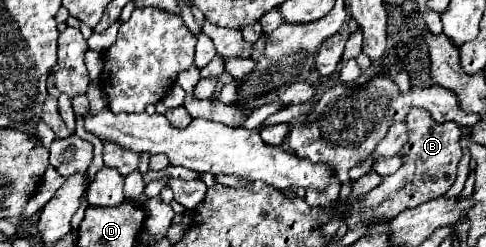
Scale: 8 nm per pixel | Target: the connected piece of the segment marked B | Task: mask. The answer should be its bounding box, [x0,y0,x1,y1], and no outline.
[357,107,463,227]

